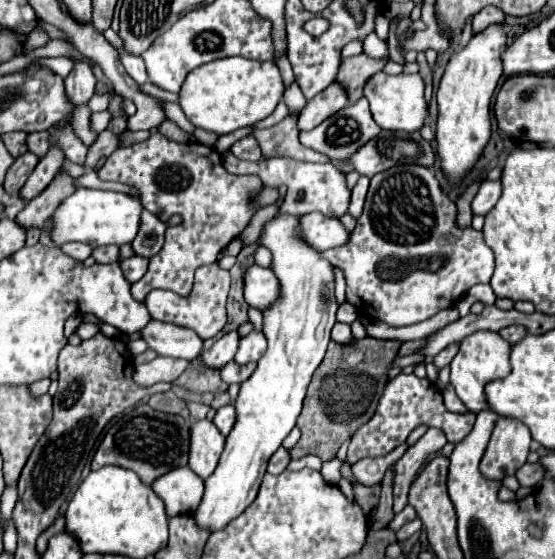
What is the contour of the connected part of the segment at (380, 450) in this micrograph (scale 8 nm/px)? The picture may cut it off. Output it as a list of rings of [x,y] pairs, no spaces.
[[[399,374],[397,378],[389,380],[389,384],[385,386],[385,392],[379,400],[379,406],[377,406],[373,418],[353,434],[349,450],[347,450],[347,458],[323,462],[323,468],[321,468],[323,480],[329,484],[337,484],[341,480],[341,466],[343,464],[353,466],[355,462],[359,462],[363,458],[377,458],[377,456],[389,454],[399,444],[403,444],[407,440],[407,436],[419,424],[441,428],[451,444],[459,444],[471,432],[471,428],[475,424],[475,416],[471,412],[465,412],[465,414],[449,412],[443,404],[441,390],[433,382],[429,382],[427,378],[419,380],[415,374]]]

